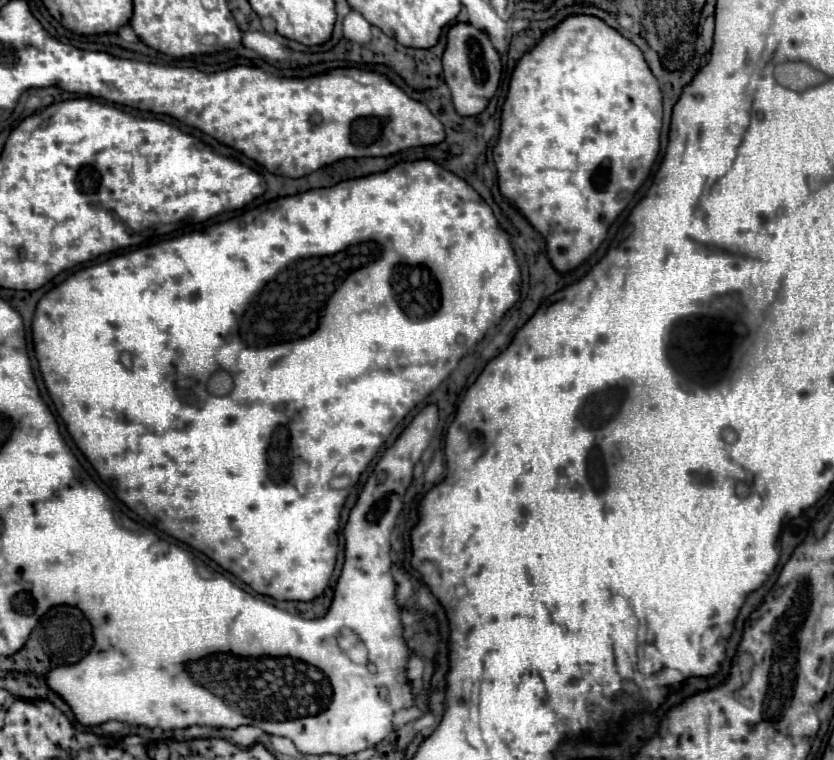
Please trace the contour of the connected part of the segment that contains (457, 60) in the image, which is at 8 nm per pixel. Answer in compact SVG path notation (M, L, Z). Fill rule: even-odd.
M454 24L448 32L448 46L442 58L446 86L452 92L454 108L460 116L478 116L486 110L488 102L496 94L502 64L486 32L476 30L472 24Z

